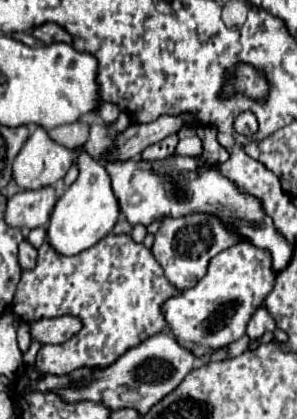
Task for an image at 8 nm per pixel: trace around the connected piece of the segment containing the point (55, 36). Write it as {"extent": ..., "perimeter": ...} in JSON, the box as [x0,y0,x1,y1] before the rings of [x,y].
{"extent":[32,24,72,44],"perimeter":[[[44,24],[40,28],[32,30],[32,36],[42,40],[44,44],[52,44],[52,42],[72,42],[72,34],[66,32],[62,26],[58,24]]]}

